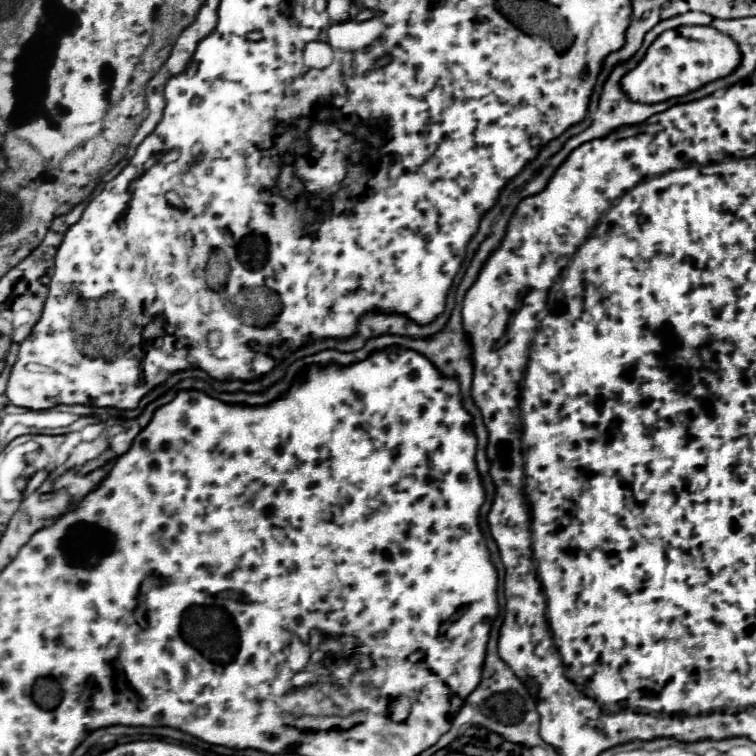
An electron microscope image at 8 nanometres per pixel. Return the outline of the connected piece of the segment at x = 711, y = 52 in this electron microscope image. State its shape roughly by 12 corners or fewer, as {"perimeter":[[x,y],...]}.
{"perimeter":[[712,27],[664,31],[620,79],[660,103],[730,75],[738,45]]}

